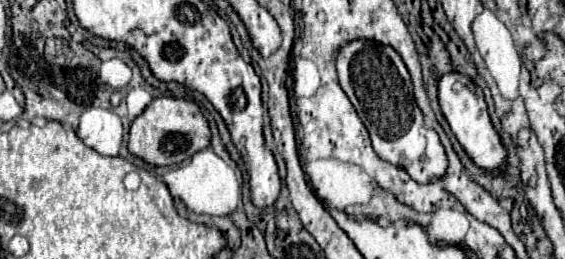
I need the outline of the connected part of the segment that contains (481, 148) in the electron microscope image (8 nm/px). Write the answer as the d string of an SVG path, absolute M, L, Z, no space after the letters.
M460 73L444 75L438 83L438 99L440 99L442 113L452 129L452 133L456 135L462 149L466 151L466 155L472 159L472 163L476 167L488 167L488 171L492 171L492 167L500 167L500 163L504 163L504 159L508 159L508 149L502 143L498 131L494 129L494 125L490 121L488 105L484 101L482 89L472 79L468 79L466 75L460 75Z

